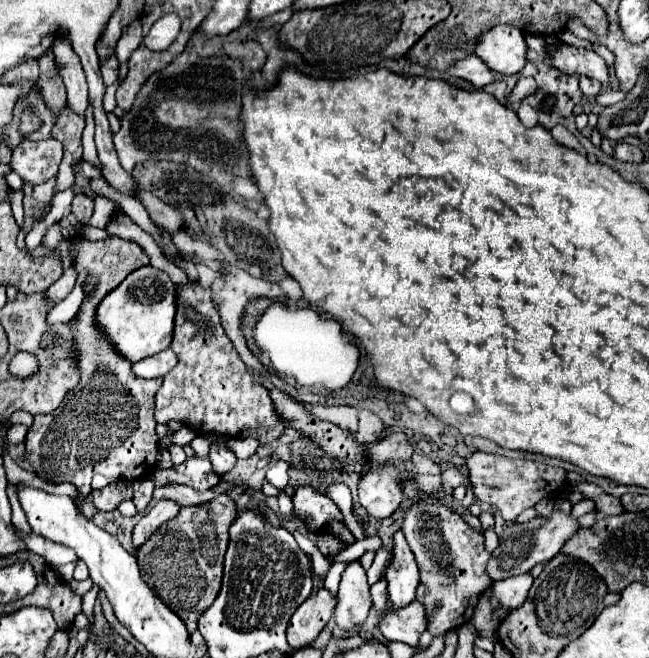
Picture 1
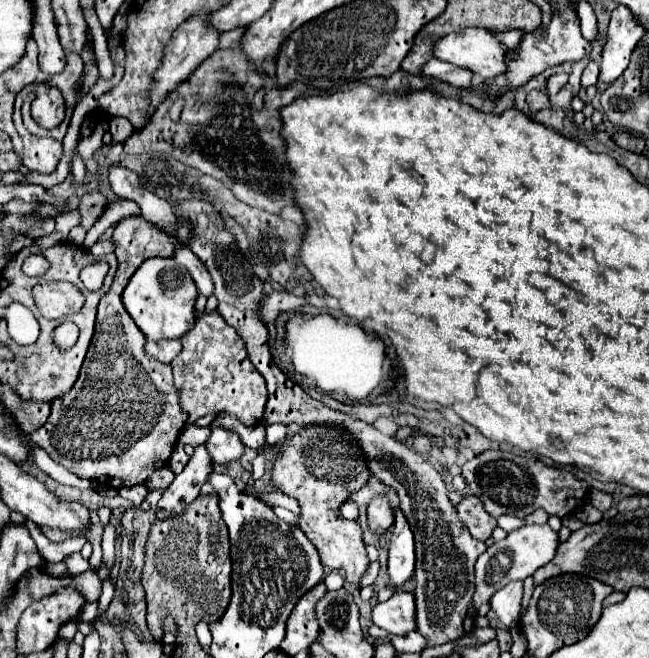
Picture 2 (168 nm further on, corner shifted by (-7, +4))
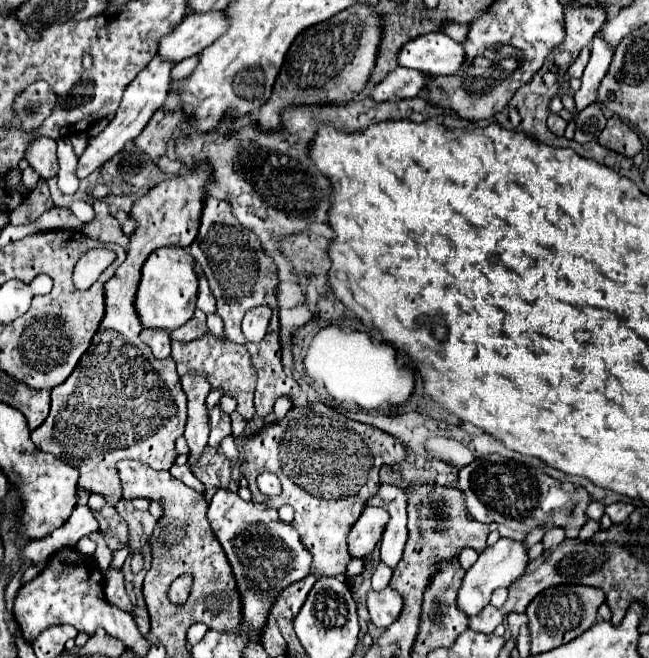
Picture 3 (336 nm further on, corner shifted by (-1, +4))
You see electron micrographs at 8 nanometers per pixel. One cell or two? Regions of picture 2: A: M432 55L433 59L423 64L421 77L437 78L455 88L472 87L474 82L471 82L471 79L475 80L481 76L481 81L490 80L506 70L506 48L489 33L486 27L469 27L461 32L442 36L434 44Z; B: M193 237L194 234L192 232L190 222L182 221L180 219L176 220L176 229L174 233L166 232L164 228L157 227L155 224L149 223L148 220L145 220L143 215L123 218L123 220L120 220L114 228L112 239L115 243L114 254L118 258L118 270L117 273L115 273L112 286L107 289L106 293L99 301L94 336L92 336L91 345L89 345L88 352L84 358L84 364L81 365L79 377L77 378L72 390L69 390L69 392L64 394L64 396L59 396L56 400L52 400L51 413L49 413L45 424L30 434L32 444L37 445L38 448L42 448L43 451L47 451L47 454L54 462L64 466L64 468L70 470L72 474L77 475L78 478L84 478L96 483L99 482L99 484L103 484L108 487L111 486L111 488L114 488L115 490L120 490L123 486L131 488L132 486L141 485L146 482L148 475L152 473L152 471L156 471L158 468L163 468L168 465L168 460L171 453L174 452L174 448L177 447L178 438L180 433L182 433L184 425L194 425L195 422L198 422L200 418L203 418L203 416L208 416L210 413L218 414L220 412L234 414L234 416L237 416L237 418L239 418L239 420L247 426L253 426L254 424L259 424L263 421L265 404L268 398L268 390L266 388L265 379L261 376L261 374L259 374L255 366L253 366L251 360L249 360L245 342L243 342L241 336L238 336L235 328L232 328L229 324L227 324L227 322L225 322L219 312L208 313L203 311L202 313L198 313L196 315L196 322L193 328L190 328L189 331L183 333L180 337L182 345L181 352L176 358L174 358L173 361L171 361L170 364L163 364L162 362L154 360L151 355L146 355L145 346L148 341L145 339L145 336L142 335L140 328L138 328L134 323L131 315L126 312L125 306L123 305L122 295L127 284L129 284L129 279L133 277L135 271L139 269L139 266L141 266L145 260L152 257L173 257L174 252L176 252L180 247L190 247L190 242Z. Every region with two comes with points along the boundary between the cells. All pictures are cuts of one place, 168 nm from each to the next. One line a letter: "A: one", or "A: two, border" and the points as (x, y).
A: two, border (433, 58), (442, 59), (454, 65), (464, 67), (475, 77)
B: two, border (170, 364), (173, 385), (177, 389), (179, 405), (186, 415), (186, 424)

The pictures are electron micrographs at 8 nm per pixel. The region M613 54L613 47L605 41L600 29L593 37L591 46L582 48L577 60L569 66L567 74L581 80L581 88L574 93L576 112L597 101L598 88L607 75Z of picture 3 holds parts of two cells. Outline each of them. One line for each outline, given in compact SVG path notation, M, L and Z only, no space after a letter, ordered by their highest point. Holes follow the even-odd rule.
M597 31L590 46L590 60L581 75L581 88L574 93L576 112L584 110L597 101L598 88L607 75L613 60L614 49L603 36L603 31Z
M590 46L581 49L581 52L579 53L577 60L575 60L575 62L571 63L571 66L569 66L567 74L571 76L571 78L580 79L589 60L590 60Z

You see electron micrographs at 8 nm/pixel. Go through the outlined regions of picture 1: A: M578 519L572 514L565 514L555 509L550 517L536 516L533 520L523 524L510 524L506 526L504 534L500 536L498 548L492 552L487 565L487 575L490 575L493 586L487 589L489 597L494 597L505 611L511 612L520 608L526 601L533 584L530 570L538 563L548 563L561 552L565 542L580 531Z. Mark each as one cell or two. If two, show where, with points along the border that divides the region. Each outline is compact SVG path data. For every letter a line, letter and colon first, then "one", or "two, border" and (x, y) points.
A: two, border (528, 572), (525, 571), (521, 574), (511, 575), (493, 582)

